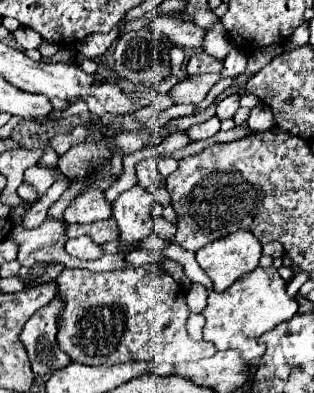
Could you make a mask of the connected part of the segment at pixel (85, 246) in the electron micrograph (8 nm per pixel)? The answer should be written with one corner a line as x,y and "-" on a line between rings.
83,235
83,237
77,237
77,239
69,239
67,245
65,245
65,251
67,251
71,257
89,259
89,261
103,255
101,245
93,243
91,239
85,239
85,235

